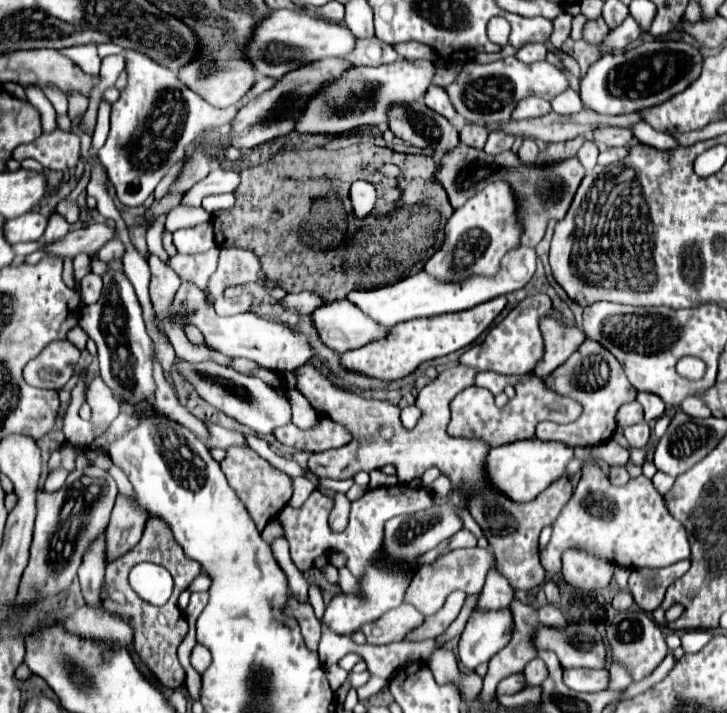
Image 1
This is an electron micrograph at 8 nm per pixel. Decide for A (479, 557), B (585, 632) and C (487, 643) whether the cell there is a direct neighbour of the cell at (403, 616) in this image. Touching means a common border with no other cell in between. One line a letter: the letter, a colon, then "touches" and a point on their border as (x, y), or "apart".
A: touches (415, 608)
B: apart
C: apart

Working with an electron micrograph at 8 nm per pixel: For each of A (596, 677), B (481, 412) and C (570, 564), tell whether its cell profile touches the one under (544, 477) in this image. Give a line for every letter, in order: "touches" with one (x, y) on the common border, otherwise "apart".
A: apart
B: touches (511, 442)
C: apart

